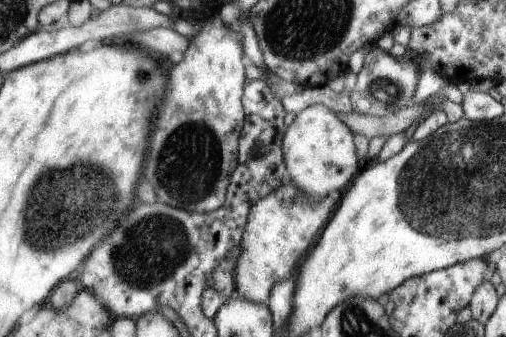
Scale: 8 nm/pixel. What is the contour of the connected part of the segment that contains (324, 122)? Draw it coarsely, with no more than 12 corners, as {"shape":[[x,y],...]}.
{"shape":[[325,105],[282,138],[290,180],[319,201],[363,163],[353,131]]}

